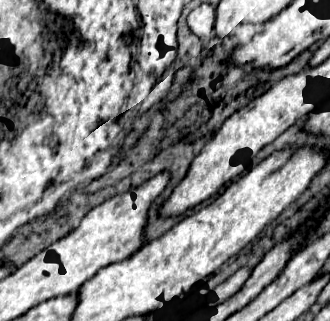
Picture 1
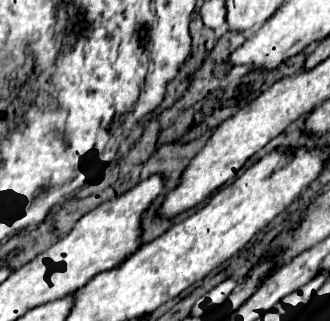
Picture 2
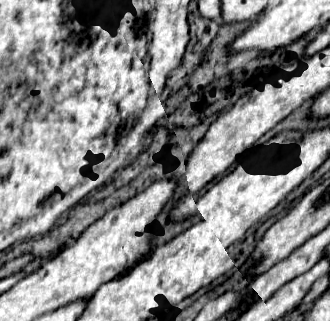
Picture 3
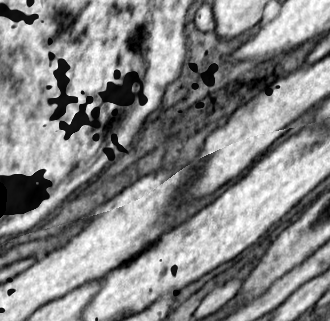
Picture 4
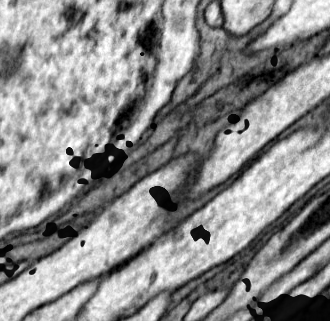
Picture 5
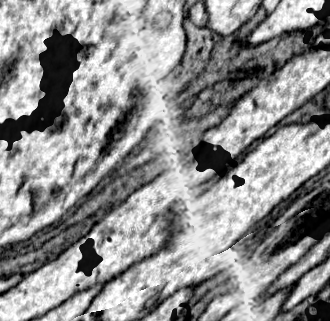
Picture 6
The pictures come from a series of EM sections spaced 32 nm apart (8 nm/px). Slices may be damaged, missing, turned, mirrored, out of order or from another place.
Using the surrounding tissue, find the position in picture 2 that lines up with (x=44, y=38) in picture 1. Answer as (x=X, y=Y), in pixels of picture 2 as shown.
(x=55, y=31)

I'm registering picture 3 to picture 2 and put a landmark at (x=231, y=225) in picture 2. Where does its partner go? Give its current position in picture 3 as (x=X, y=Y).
(x=227, y=216)

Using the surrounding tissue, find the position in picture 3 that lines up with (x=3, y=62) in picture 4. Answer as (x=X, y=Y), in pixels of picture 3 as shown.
(x=16, y=67)

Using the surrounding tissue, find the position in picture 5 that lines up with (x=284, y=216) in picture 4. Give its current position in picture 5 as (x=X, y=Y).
(x=275, y=220)

